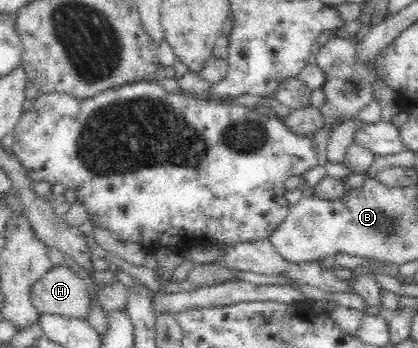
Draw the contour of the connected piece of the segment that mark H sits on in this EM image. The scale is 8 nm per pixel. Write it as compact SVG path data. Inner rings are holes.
M63 265L50 268L44 273L32 285L29 298L39 315L85 319L92 297L86 281Z

